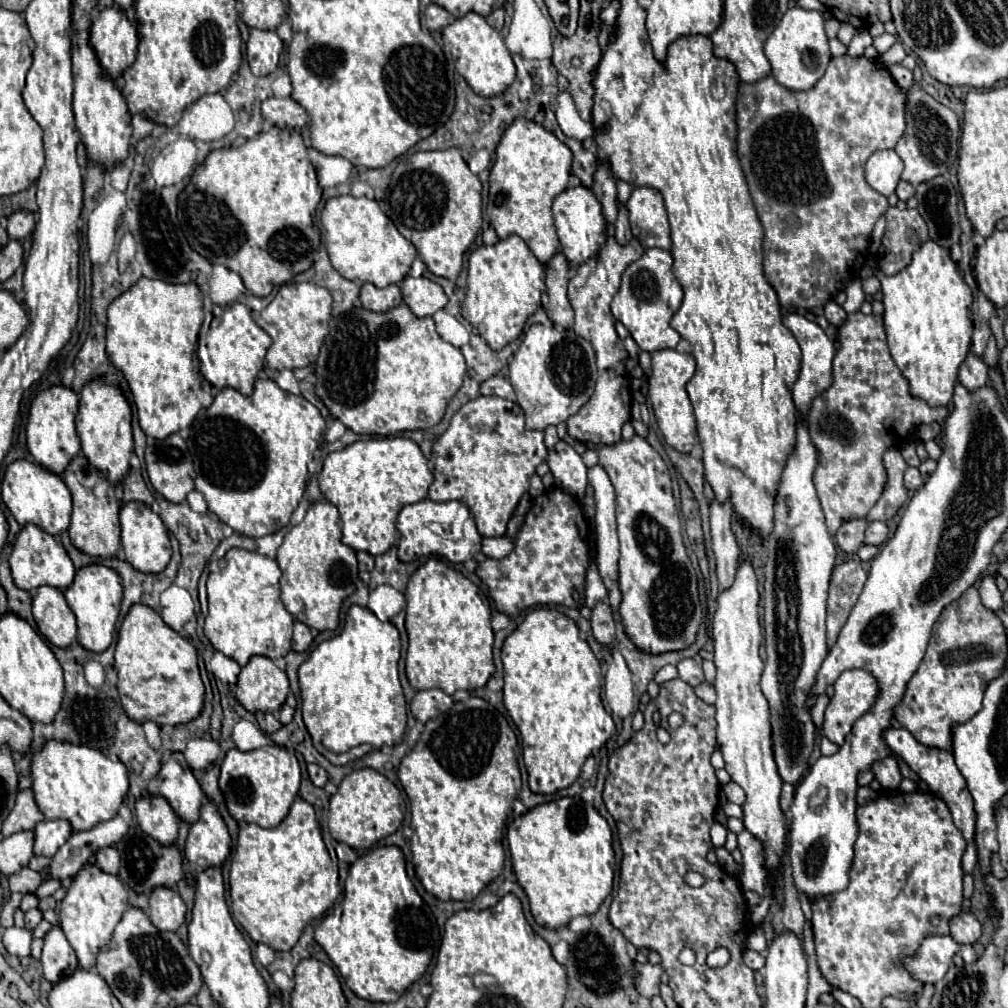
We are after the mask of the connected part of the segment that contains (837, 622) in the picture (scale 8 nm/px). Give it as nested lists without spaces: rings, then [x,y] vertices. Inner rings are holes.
[[[845,561],[835,565],[829,585],[829,601],[827,601],[827,643],[833,645],[843,621],[847,621],[863,585],[867,581],[867,573],[859,561]]]

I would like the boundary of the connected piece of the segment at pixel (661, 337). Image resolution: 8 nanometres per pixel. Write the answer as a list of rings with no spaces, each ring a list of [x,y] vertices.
[[[647,249],[641,259],[631,263],[621,281],[619,293],[613,297],[611,311],[615,319],[629,329],[635,343],[647,351],[661,351],[661,349],[675,349],[679,343],[679,333],[669,325],[673,313],[679,309],[683,301],[683,287],[673,275],[673,257],[669,251],[663,249]]]

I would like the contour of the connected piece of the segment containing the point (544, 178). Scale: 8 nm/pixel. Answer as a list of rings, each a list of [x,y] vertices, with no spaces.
[[[517,117],[505,129],[495,149],[495,161],[489,175],[487,215],[499,239],[505,239],[509,233],[515,233],[529,245],[529,249],[541,263],[547,263],[559,247],[551,203],[555,195],[567,189],[569,173],[569,147],[563,141],[559,141],[555,133],[543,129],[535,121]]]

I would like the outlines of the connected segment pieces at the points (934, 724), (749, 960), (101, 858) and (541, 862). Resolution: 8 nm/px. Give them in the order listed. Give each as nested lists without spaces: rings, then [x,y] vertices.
[[[969,587],[957,601],[949,603],[927,645],[927,653],[907,683],[895,719],[923,745],[953,753],[953,727],[967,723],[981,711],[987,685],[1007,665],[1007,629],[1001,619],[981,603],[977,587]]]
[[[745,951],[745,953],[743,953],[743,961],[745,961],[745,965],[751,967],[753,971],[757,971],[757,969],[761,969],[761,967],[765,965],[765,959],[763,959],[757,951]]]
[[[103,847],[95,853],[95,865],[107,873],[117,873],[119,871],[119,851],[115,847]]]
[[[561,797],[551,803],[537,805],[523,815],[517,815],[507,831],[509,851],[517,881],[529,897],[531,913],[537,923],[557,929],[567,925],[573,917],[593,915],[603,899],[613,889],[613,873],[615,873],[615,851],[613,851],[613,835],[609,823],[597,813],[597,809],[585,803],[581,797]]]

